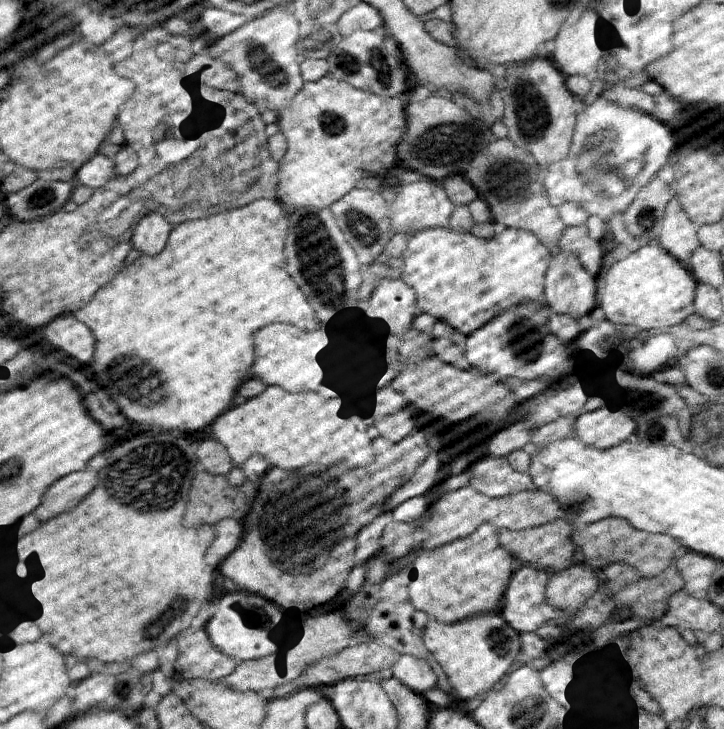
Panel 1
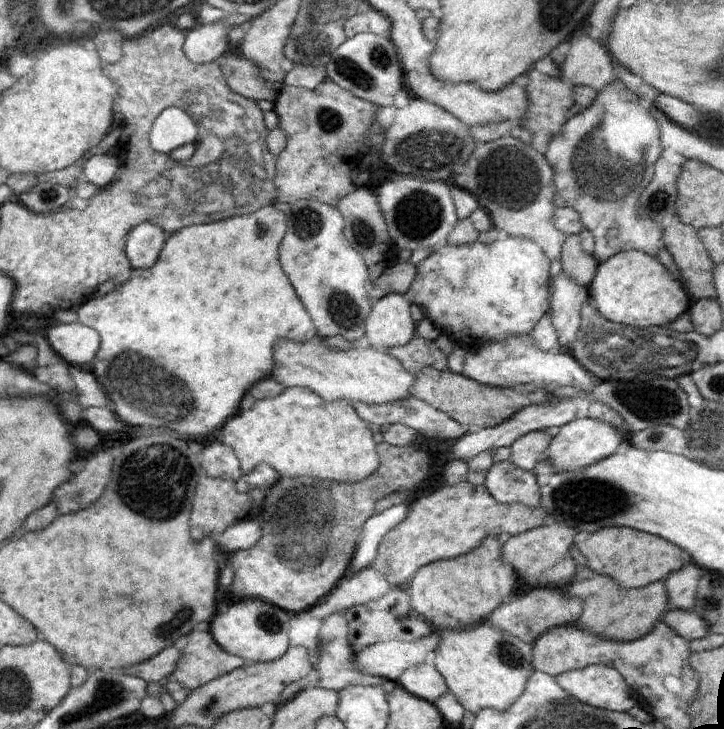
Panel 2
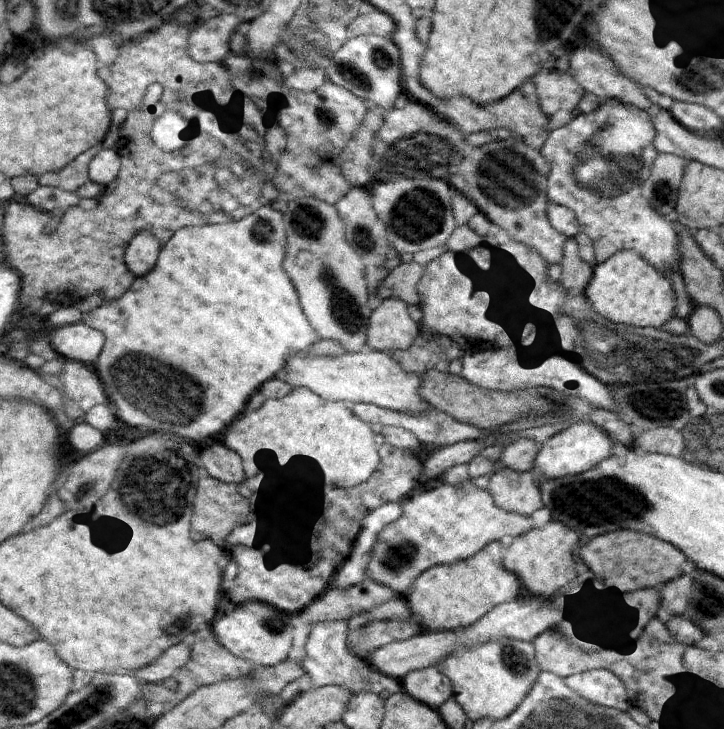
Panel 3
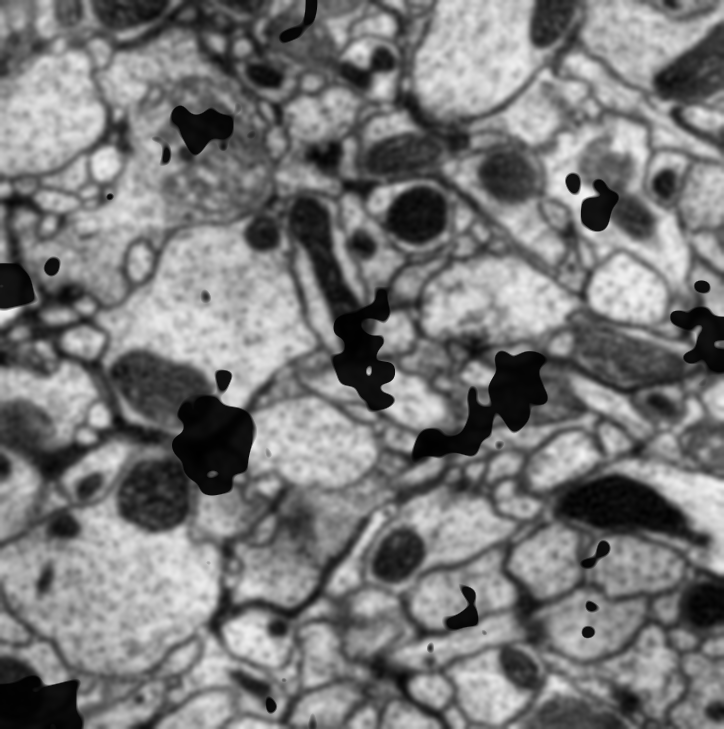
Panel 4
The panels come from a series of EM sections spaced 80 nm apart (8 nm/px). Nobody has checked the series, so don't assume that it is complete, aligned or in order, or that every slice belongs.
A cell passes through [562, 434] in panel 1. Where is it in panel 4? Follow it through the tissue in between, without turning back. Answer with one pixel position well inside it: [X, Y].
[503, 465]

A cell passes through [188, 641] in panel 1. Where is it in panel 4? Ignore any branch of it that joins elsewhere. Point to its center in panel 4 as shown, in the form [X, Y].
[256, 693]

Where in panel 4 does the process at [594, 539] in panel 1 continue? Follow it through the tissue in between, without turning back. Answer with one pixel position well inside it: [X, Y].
[625, 565]

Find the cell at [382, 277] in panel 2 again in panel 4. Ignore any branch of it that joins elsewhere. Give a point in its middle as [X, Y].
[408, 287]

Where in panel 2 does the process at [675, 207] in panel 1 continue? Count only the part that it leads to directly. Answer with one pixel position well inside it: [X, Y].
[696, 269]

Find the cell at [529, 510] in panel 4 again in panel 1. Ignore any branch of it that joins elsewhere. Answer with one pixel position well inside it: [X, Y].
[493, 477]

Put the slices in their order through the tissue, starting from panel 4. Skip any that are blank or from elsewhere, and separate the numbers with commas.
4, 3, 2, 1

